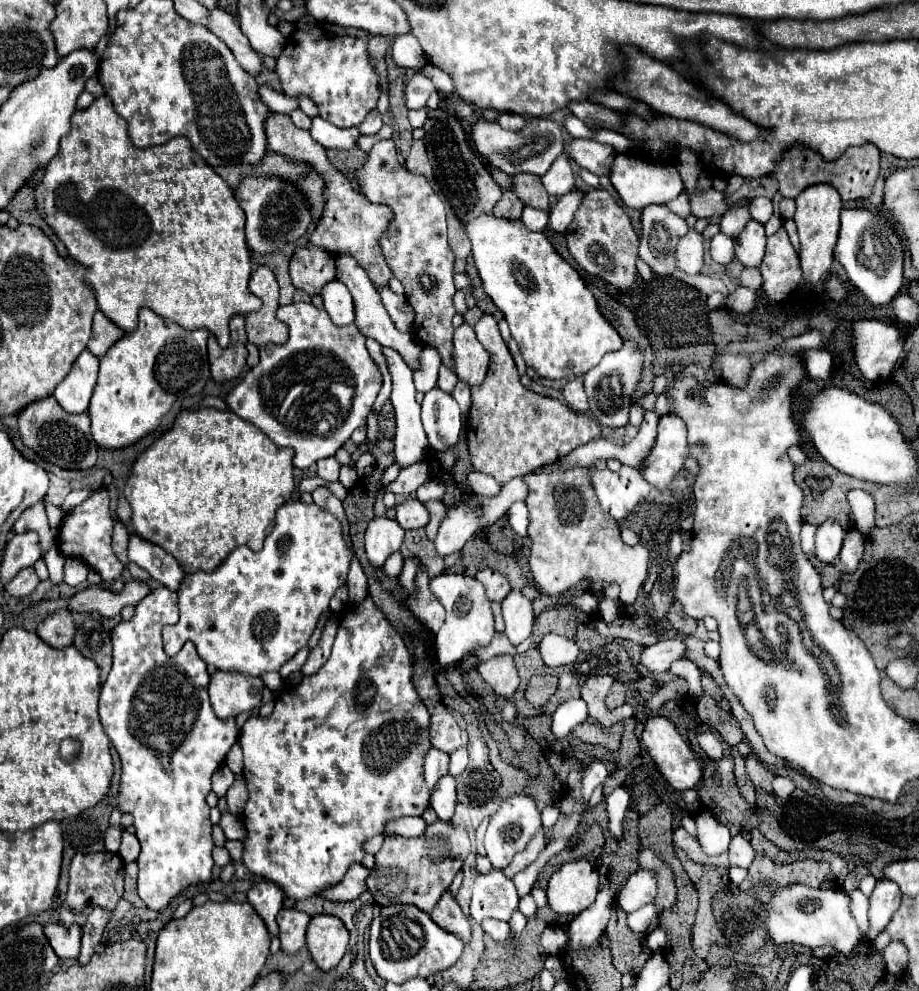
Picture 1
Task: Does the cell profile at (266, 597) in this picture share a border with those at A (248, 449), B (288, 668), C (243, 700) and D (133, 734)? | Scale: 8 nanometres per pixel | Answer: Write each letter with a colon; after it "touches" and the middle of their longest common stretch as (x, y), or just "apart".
A: touches (242, 545)
B: touches (292, 657)
C: touches (239, 672)
D: touches (185, 643)

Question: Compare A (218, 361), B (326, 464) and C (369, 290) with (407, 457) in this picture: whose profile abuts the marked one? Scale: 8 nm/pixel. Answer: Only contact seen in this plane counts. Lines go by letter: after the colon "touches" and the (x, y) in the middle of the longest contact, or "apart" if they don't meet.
A: apart
B: apart
C: touches (400, 356)

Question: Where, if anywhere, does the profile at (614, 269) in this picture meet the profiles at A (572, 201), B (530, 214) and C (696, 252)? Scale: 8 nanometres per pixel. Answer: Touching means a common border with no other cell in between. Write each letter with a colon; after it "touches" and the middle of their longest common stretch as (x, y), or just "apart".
A: touches (574, 214)
B: apart
C: apart

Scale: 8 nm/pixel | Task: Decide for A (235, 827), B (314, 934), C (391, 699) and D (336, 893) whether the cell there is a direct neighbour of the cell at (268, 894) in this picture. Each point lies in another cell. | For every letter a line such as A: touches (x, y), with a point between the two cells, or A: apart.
A: apart
B: apart
C: touches (275, 883)
D: apart

